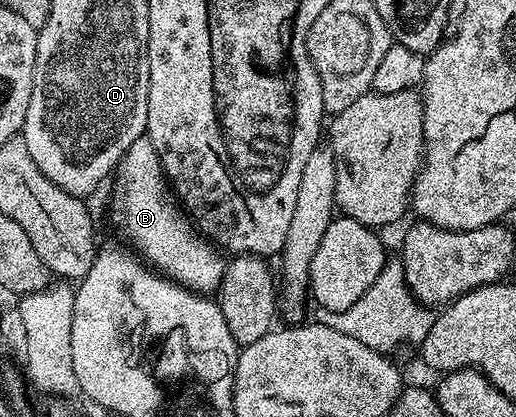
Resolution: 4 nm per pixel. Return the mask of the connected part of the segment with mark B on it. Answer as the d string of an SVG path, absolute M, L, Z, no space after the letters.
M144 137L129 145L123 158L119 160L118 168L113 175L114 179L115 196L111 199L111 219L119 226L120 233L136 247L134 250L138 258L148 268L158 271L162 278L172 279L176 285L188 287L192 293L210 296L211 291L218 292L227 267L225 259L222 259L224 256L220 254L214 243L200 234L195 224L185 214L167 174L163 171L163 161L157 157L157 149L153 149L151 139Z

